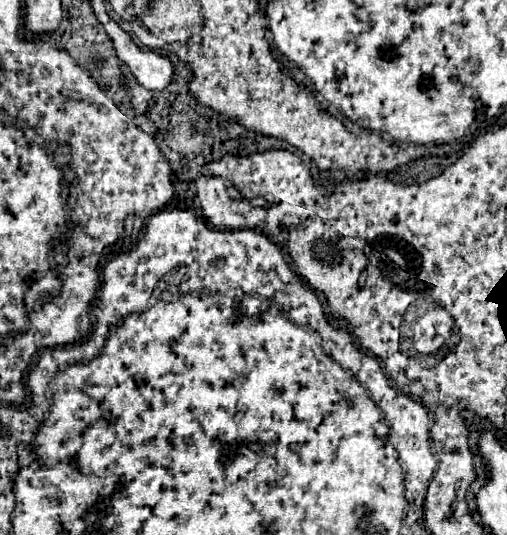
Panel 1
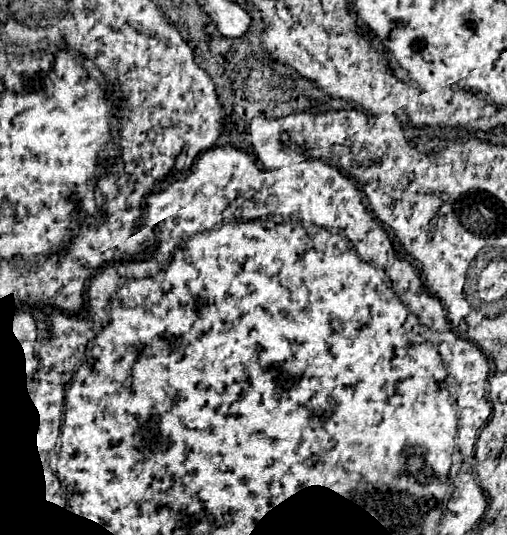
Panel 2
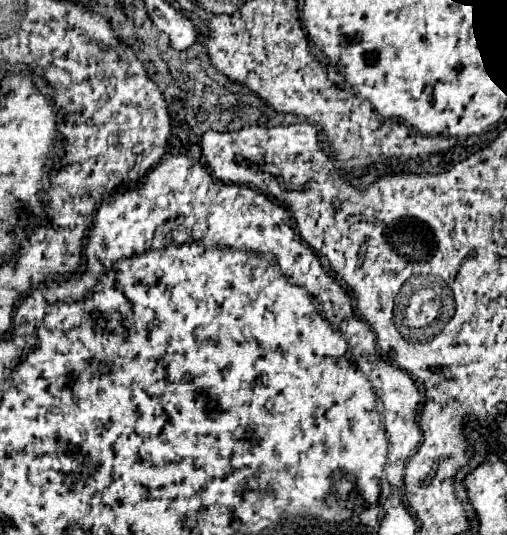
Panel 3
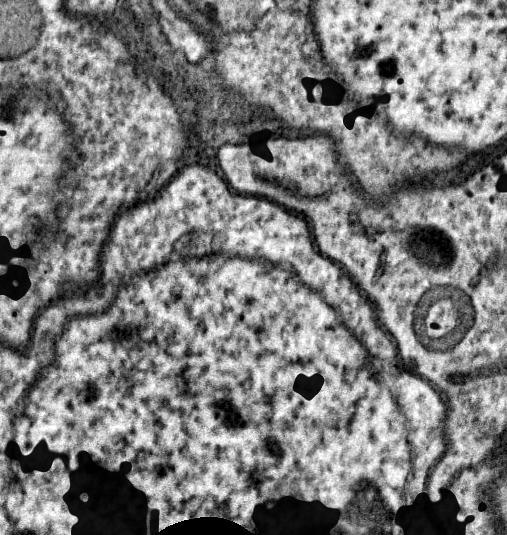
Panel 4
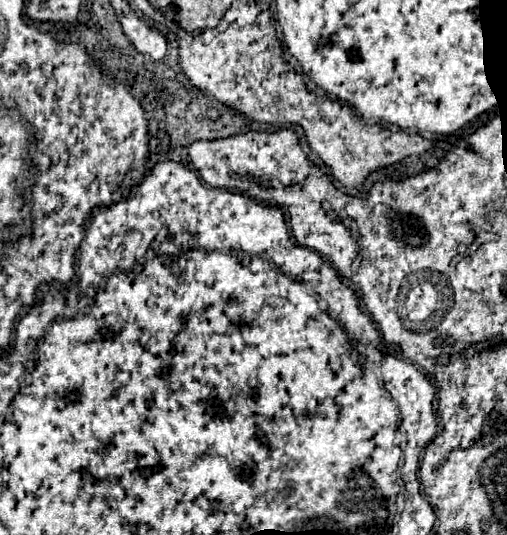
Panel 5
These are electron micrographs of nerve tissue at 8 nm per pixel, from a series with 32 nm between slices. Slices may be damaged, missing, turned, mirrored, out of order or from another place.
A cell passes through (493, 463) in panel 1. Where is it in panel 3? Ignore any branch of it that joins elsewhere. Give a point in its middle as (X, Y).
(490, 489)

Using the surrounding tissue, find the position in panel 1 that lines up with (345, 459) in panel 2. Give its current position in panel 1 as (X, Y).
(297, 523)

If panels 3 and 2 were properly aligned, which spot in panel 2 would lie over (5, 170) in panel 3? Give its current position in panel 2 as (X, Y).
(52, 158)

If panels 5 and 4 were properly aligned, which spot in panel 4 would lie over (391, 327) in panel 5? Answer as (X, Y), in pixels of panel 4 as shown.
(408, 342)

